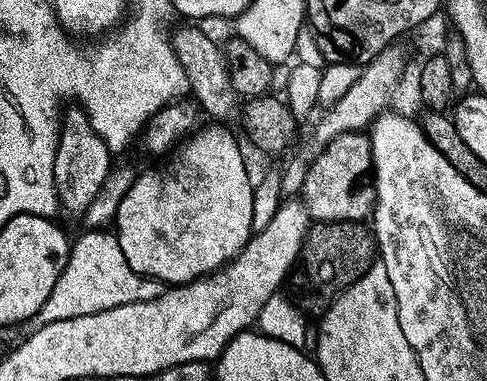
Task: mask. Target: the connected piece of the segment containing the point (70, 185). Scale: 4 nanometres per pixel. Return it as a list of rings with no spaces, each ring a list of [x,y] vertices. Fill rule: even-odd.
[[[67,109],[60,118],[58,147],[54,161],[55,190],[58,204],[63,211],[70,214],[85,215],[93,200],[101,193],[112,169],[110,150],[107,139],[94,131],[95,123],[85,109]],[[67,113],[67,114],[66,114]],[[94,125],[94,126],[93,126]],[[107,146],[107,147],[106,147]]]

